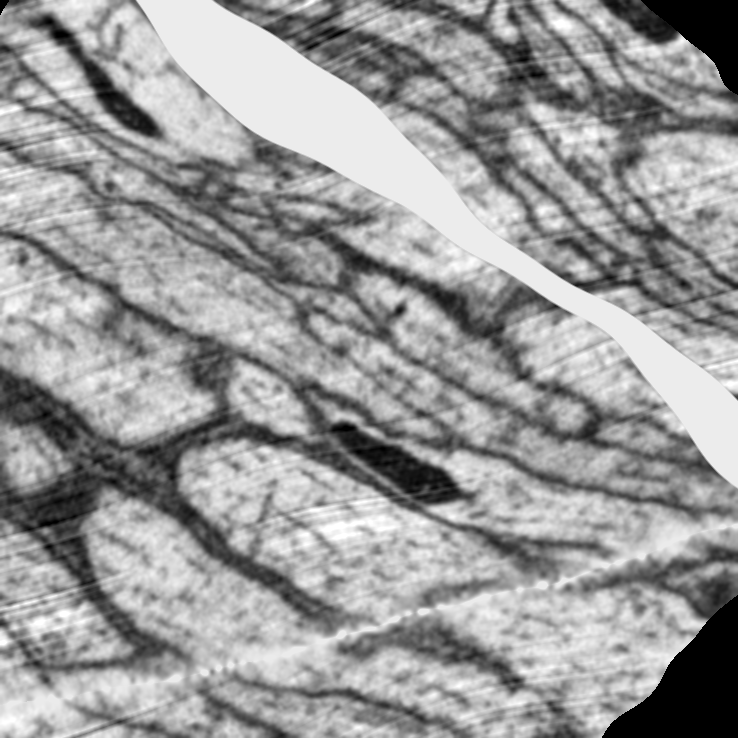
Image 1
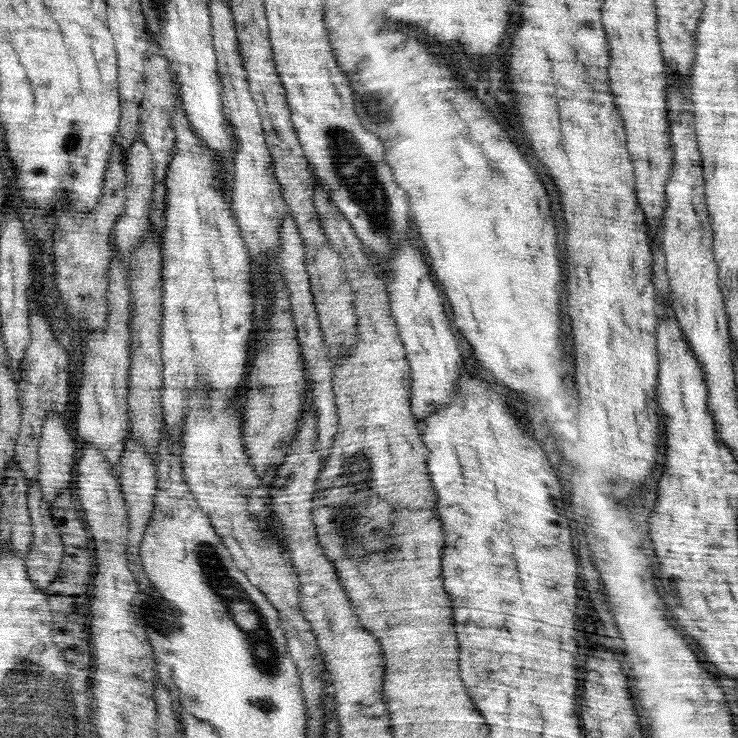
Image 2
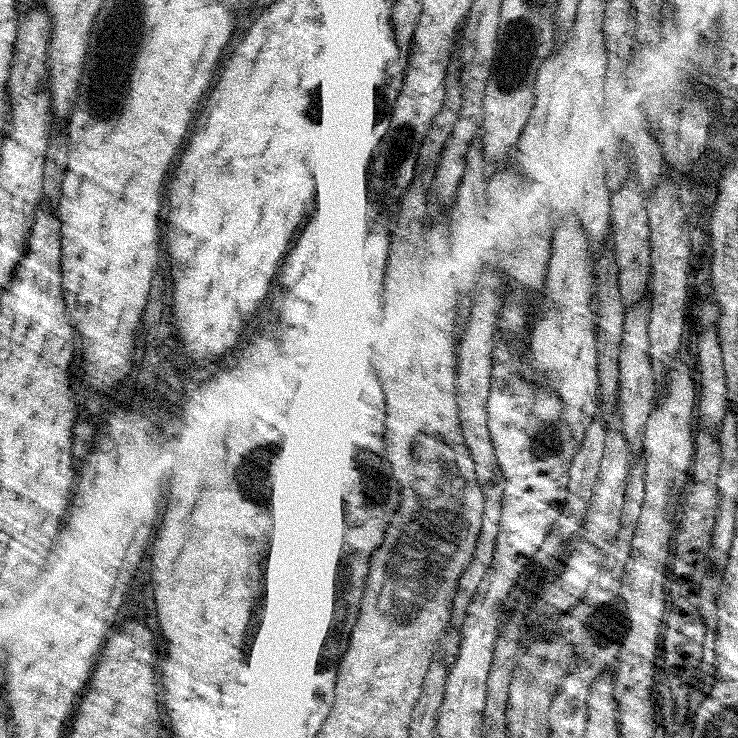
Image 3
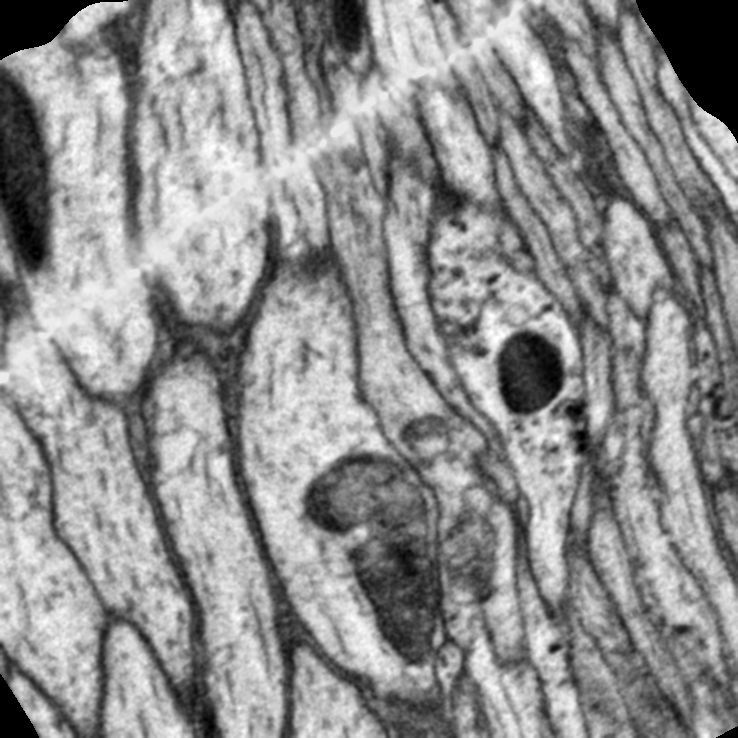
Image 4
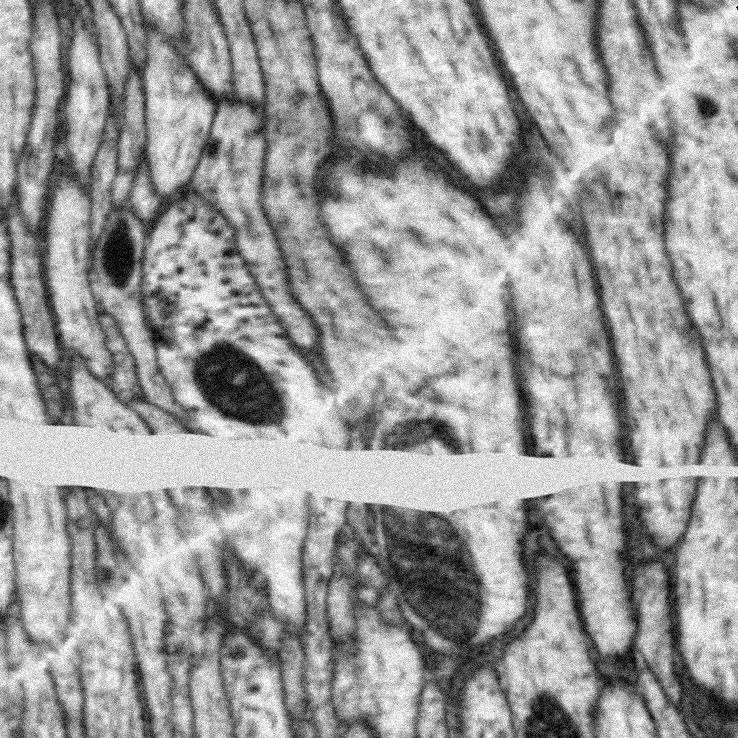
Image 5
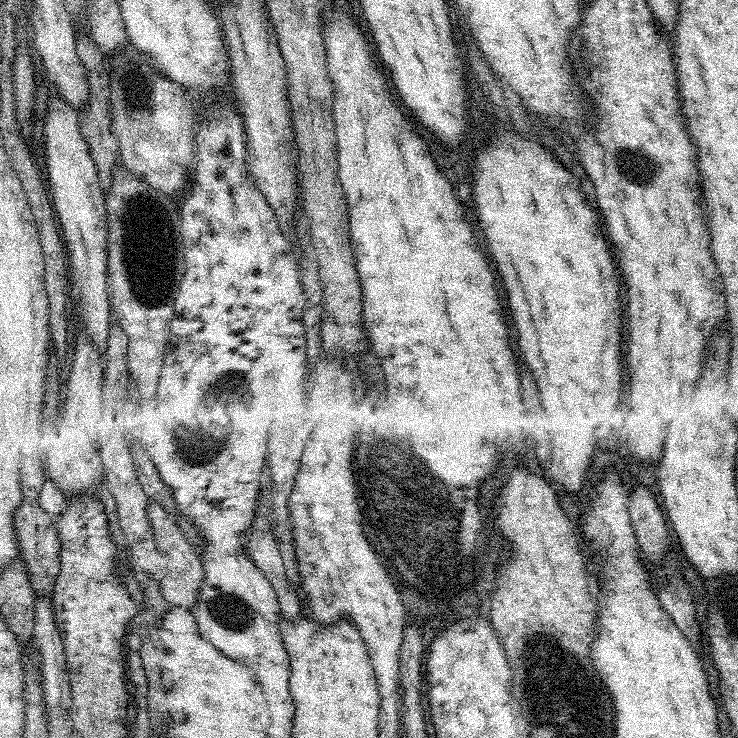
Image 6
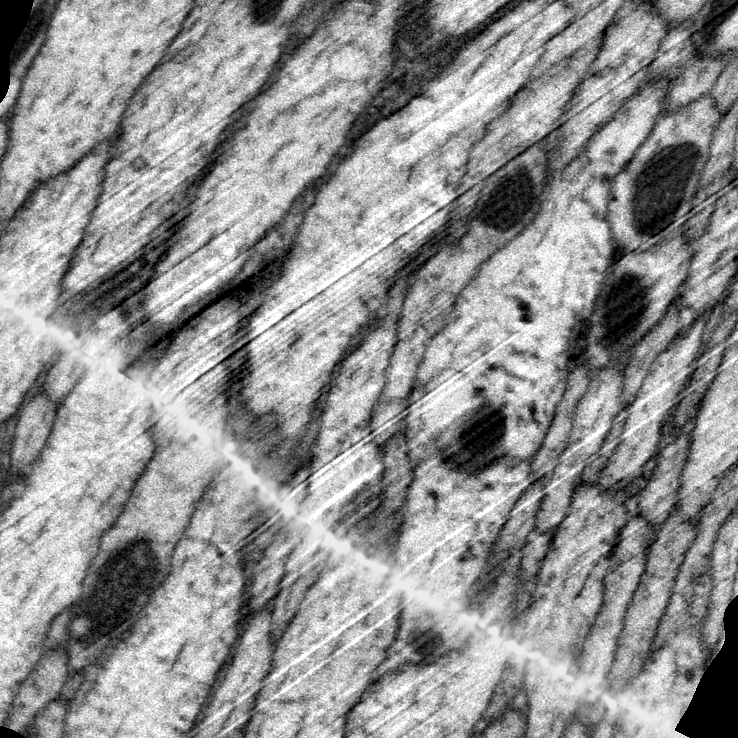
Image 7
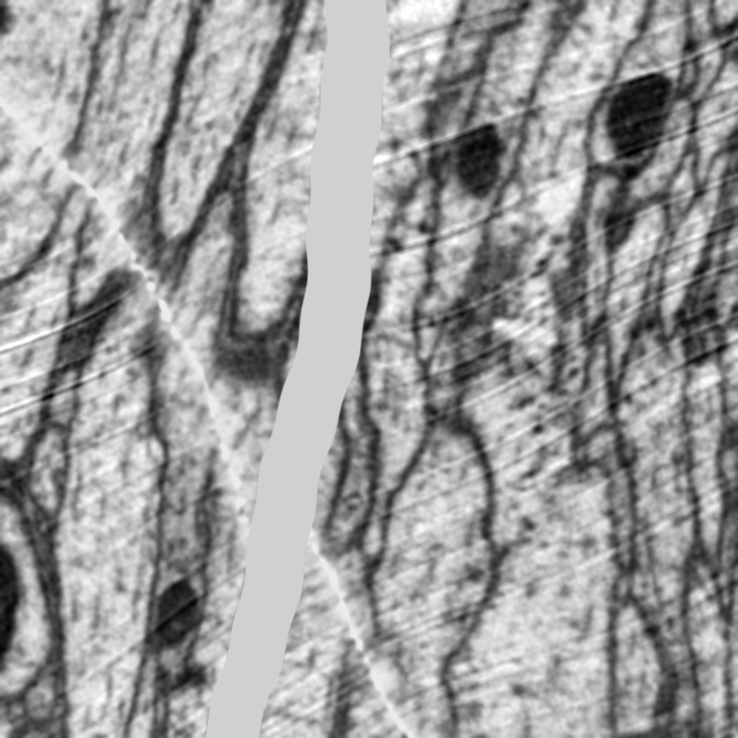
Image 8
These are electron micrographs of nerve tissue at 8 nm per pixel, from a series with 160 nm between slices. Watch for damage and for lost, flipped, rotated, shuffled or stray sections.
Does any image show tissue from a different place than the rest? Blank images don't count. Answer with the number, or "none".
none

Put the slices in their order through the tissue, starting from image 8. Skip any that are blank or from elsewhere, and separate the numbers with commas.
8, 7, 6, 5, 4, 3, 2, 1

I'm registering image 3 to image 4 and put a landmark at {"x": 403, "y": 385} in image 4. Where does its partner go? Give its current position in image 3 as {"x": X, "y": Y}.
{"x": 427, "y": 381}

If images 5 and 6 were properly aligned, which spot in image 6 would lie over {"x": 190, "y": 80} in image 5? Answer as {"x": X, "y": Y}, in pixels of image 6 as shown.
{"x": 202, "y": 66}

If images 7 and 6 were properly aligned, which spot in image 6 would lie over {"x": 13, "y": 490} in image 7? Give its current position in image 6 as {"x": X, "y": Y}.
{"x": 668, "y": 583}

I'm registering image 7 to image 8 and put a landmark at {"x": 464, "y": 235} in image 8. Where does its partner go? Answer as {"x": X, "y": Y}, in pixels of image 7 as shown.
{"x": 477, "y": 247}

